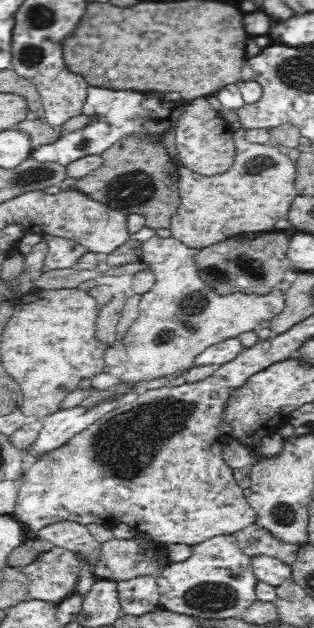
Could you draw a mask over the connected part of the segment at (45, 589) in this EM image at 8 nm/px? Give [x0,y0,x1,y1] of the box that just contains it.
[22,547,80,604]

